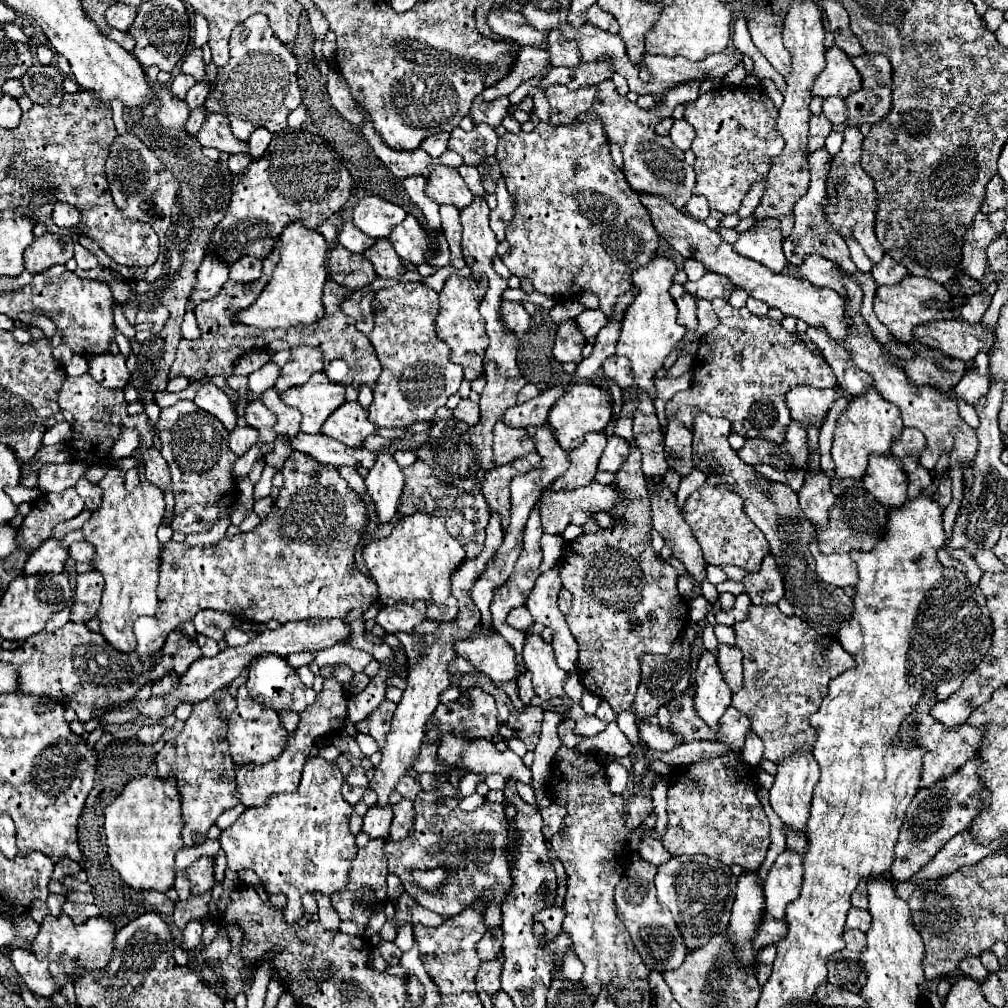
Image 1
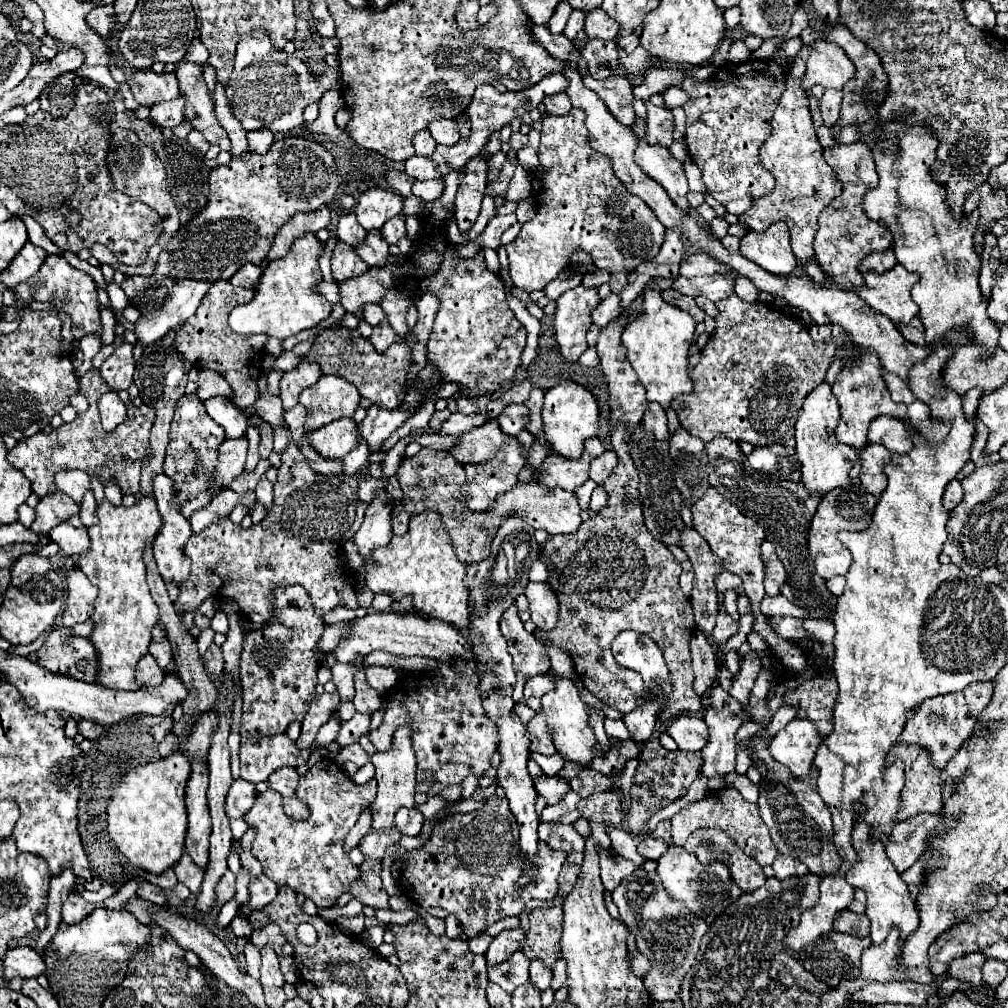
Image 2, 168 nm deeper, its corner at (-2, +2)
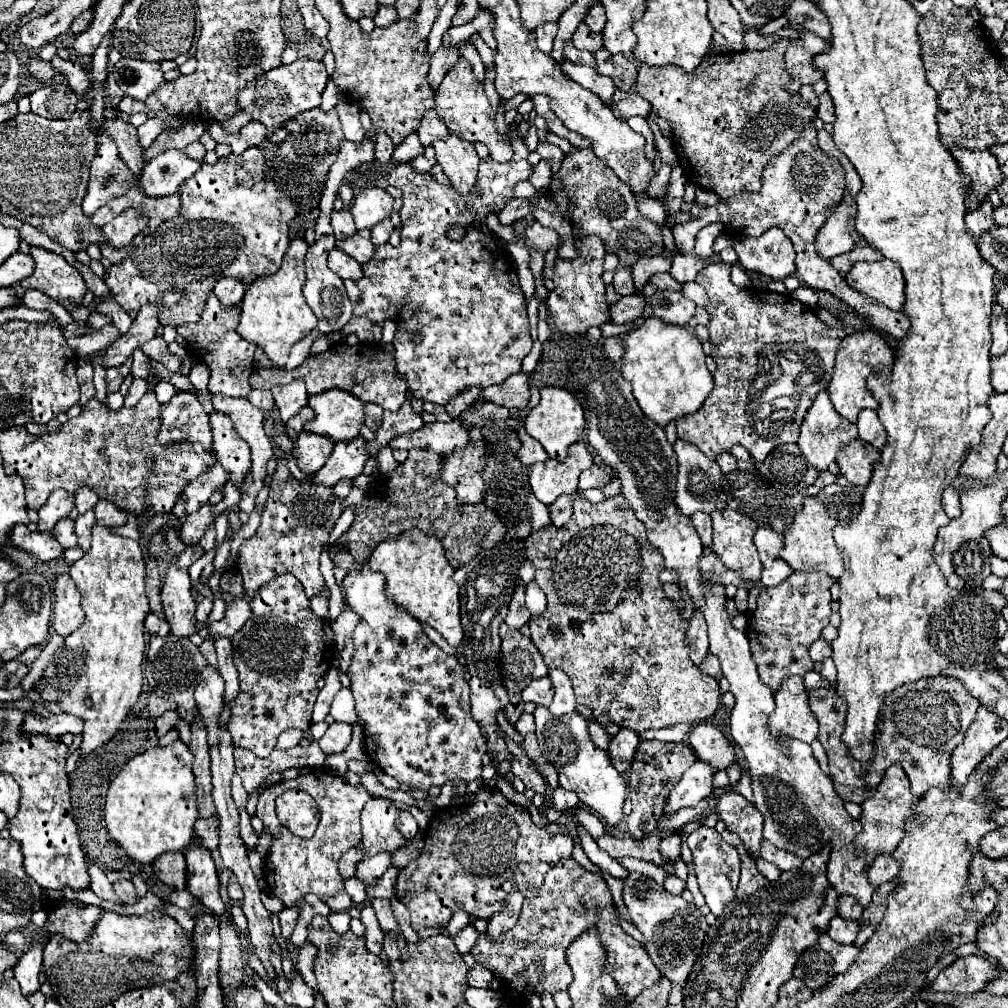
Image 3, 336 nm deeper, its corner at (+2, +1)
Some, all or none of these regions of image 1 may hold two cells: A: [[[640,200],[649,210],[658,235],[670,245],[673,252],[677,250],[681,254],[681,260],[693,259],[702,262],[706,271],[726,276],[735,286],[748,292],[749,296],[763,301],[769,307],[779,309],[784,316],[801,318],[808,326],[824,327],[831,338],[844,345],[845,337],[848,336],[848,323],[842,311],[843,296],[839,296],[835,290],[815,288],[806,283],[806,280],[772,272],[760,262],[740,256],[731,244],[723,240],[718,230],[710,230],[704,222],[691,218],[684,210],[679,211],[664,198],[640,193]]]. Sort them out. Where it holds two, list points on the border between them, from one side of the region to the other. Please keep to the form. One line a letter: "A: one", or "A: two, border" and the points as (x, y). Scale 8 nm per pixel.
A: one

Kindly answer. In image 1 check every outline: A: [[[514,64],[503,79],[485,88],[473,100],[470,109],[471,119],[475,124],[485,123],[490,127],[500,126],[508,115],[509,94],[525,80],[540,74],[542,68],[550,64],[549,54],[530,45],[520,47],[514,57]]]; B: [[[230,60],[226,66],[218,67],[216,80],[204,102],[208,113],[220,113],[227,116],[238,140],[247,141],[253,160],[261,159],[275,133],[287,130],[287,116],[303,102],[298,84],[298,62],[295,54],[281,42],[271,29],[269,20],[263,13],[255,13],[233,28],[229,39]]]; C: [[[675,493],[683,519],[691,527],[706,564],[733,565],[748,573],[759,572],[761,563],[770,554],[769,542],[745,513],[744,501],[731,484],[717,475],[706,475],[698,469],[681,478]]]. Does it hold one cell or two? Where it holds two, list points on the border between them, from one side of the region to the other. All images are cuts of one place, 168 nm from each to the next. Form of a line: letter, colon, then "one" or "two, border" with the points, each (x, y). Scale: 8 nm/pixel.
A: two, border (480, 94), (487, 101), (499, 96), (506, 98)
B: two, border (272, 135), (265, 127), (260, 126), (248, 137), (248, 140)
C: two, border (707, 475), (702, 484), (686, 499), (681, 509)

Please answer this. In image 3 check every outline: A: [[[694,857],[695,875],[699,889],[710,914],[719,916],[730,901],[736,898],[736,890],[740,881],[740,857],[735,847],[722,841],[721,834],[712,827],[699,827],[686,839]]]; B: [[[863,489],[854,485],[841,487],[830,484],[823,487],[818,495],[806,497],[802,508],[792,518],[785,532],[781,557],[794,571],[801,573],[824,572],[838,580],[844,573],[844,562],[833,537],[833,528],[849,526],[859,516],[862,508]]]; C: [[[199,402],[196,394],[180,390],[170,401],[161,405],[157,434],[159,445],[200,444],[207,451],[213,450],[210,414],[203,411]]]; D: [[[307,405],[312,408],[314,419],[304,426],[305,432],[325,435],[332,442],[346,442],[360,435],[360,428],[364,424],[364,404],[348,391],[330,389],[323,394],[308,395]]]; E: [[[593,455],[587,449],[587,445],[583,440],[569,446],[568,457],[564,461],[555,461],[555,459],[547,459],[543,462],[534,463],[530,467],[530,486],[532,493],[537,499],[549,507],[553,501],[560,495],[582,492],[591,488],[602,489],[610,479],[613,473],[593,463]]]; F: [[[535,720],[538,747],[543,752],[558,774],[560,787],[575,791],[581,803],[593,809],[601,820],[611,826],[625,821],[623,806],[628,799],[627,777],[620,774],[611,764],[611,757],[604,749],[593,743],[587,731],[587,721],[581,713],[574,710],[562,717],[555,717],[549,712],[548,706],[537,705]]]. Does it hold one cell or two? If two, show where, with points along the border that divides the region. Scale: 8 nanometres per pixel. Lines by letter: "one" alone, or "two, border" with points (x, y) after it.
A: one
B: one
C: one
D: one
E: two, border (592, 462), (578, 476), (577, 488), (579, 490)
F: one

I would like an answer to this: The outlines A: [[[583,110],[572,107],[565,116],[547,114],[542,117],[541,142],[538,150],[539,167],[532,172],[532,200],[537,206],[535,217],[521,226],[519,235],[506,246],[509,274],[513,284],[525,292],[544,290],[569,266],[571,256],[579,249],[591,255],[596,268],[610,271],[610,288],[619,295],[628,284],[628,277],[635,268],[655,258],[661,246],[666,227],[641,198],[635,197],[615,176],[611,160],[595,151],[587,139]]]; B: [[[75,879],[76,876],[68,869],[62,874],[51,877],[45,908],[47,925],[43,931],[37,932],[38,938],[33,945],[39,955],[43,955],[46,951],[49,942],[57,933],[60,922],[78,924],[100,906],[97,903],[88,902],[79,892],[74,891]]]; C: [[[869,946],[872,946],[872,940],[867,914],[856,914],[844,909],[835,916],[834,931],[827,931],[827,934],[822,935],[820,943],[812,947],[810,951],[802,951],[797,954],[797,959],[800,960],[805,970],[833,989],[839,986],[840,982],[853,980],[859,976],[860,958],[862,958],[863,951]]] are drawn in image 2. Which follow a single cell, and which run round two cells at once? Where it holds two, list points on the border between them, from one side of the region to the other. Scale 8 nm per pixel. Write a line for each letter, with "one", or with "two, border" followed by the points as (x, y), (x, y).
A: one
B: two, border (73, 891), (62, 902), (60, 909), (62, 921)
C: two, border (834, 931), (838, 930), (858, 937), (869, 937)

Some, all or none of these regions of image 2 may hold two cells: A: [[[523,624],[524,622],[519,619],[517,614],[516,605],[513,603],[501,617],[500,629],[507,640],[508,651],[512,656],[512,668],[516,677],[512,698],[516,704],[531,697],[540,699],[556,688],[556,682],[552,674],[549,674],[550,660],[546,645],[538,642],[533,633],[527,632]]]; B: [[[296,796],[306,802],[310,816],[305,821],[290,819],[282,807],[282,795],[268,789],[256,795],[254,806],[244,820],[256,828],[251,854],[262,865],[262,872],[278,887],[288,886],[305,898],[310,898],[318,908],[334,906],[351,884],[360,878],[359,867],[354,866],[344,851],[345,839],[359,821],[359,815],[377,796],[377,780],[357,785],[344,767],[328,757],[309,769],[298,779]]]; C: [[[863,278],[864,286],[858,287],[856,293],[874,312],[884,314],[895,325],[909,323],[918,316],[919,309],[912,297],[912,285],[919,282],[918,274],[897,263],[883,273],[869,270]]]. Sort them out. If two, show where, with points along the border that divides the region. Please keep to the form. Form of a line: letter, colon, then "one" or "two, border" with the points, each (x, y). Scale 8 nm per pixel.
A: two, border (548, 673), (533, 675), (524, 684), (524, 698)
B: one
C: one

